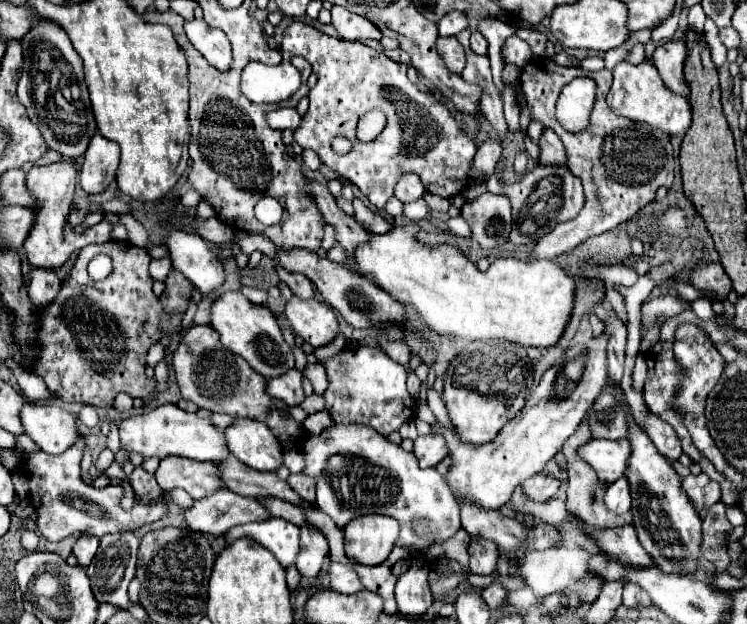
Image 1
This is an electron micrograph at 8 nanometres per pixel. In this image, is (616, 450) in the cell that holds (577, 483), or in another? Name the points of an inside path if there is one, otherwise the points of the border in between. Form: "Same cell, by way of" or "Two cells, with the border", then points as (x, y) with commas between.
Two cells, with the border (580, 456), (581, 460), (585, 460), (589, 464), (589, 468), (592, 468), (593, 472), (596, 472), (602, 481), (609, 483)

